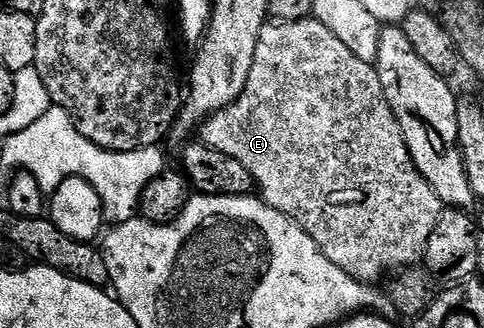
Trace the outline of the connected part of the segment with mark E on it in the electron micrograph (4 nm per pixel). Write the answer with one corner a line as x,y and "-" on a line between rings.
308,18
306,20
288,20
286,22
271,22
263,27
257,38
257,50
253,54
253,70
249,70
249,82
245,82
245,90
229,106
225,106
217,114
213,114
201,128
202,143
213,150
221,150
229,158
237,158
249,174
253,174
257,185
258,195
264,204
273,210
285,214
333,262
333,266
341,266
345,274
362,284
378,285
383,275
394,274
408,266
415,266
423,260
423,255
429,242
429,234
433,234
433,226
437,226
437,218
441,218
445,205
437,198
433,186
425,182
425,178
415,169
415,163
411,161
409,146
405,146
405,138
401,134
401,126
395,117
395,111
389,106
385,98
385,90
381,90
381,78
372,65
361,62
329,26
325,26
320,20

